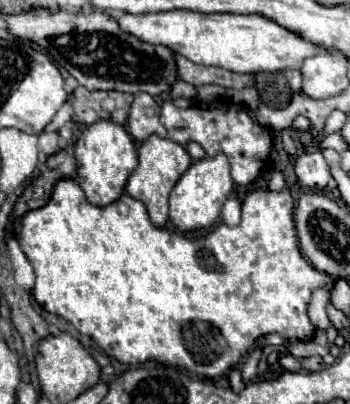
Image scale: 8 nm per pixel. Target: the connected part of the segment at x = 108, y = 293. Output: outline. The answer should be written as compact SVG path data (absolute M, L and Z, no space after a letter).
M60 180L54 186L52 198L48 200L46 206L38 208L38 210L30 210L28 214L22 216L22 228L18 234L18 242L20 248L24 244L24 254L28 256L34 274L36 274L36 286L32 290L36 302L48 310L50 314L62 316L66 318L80 334L90 336L108 356L116 358L118 362L124 364L142 364L146 360L156 360L162 362L166 366L180 366L186 368L188 372L194 372L202 378L220 378L224 376L234 364L238 364L242 360L242 356L250 350L250 346L272 332L278 332L284 338L290 340L308 340L312 338L312 328L308 328L308 316L306 316L306 306L312 298L312 292L316 288L322 288L326 284L332 284L334 278L318 272L302 254L298 248L298 236L296 236L296 228L294 228L294 200L290 196L288 190L284 192L270 192L270 190L256 190L252 194L246 196L246 200L242 202L242 222L234 228L226 226L226 224L218 224L208 236L204 236L202 240L192 240L190 236L184 236L182 232L170 230L170 228L158 228L148 220L146 208L142 202L134 200L128 194L122 194L116 202L112 202L110 206L98 208L92 206L84 192L80 190L80 186L74 180Z

